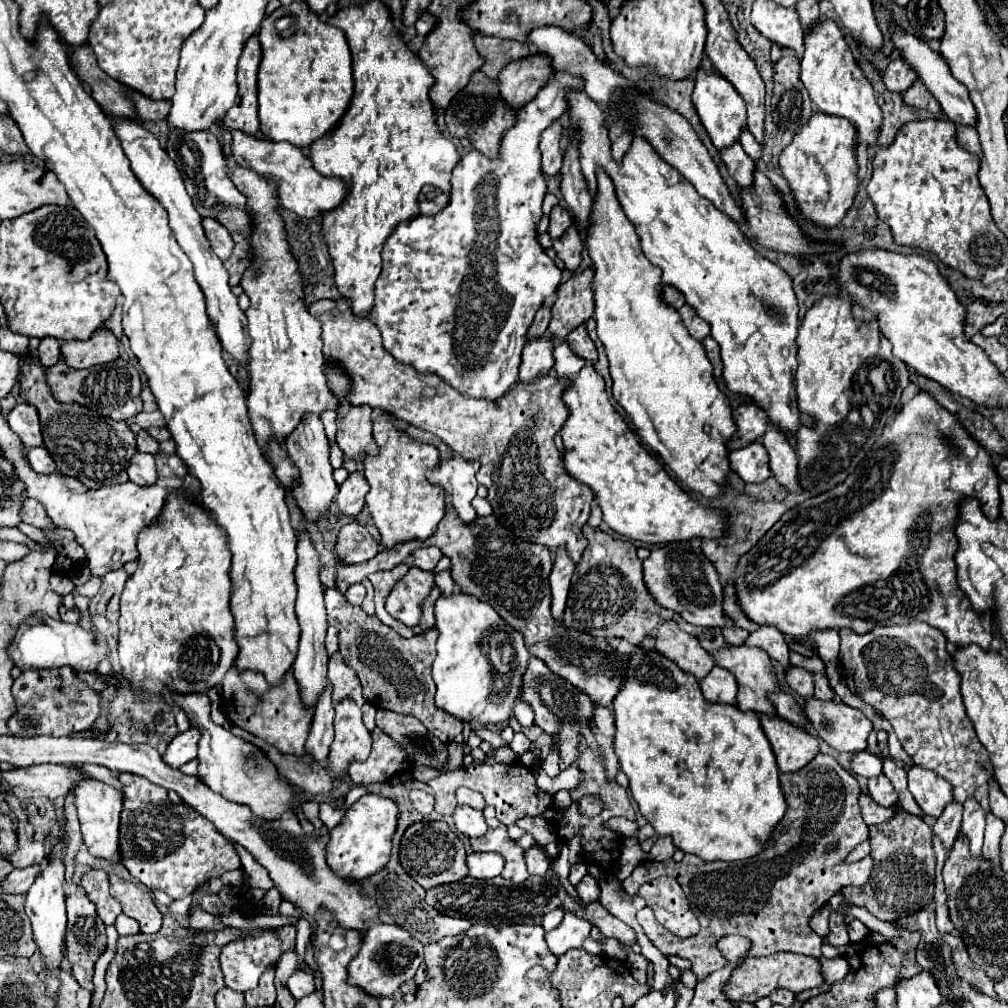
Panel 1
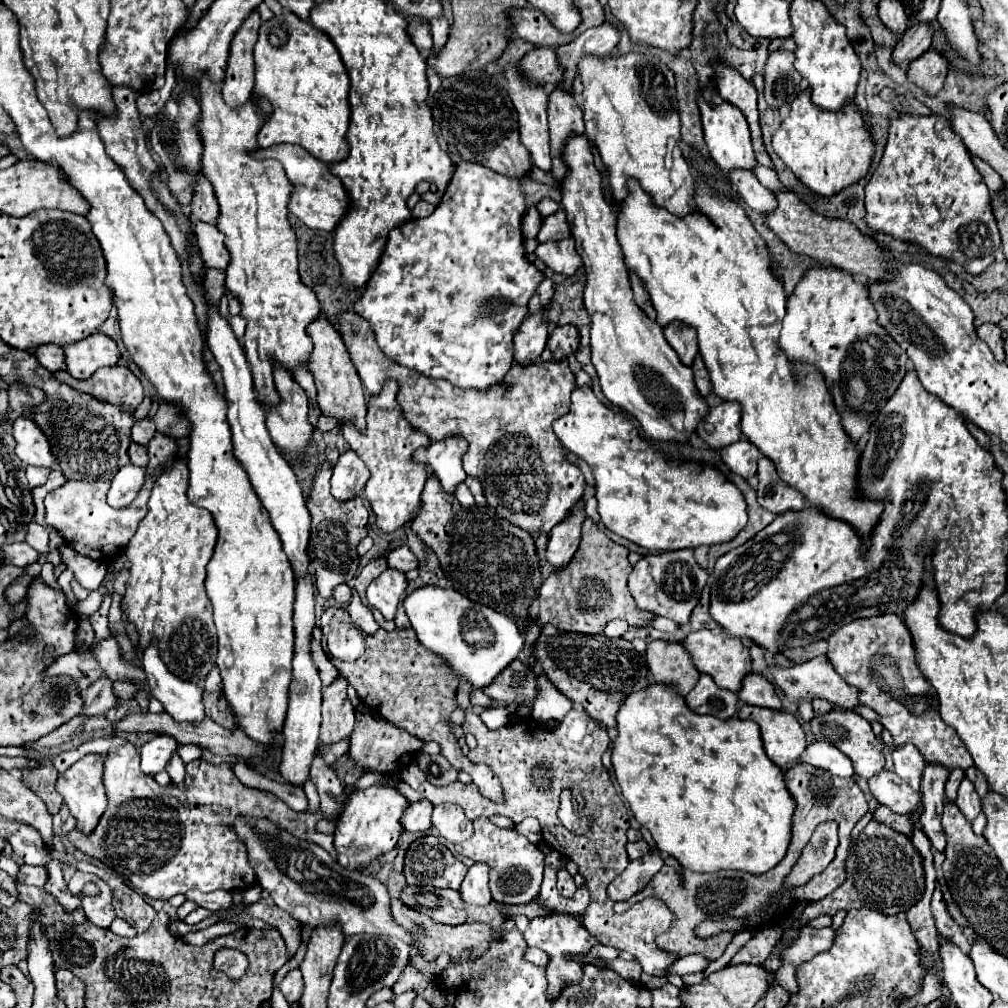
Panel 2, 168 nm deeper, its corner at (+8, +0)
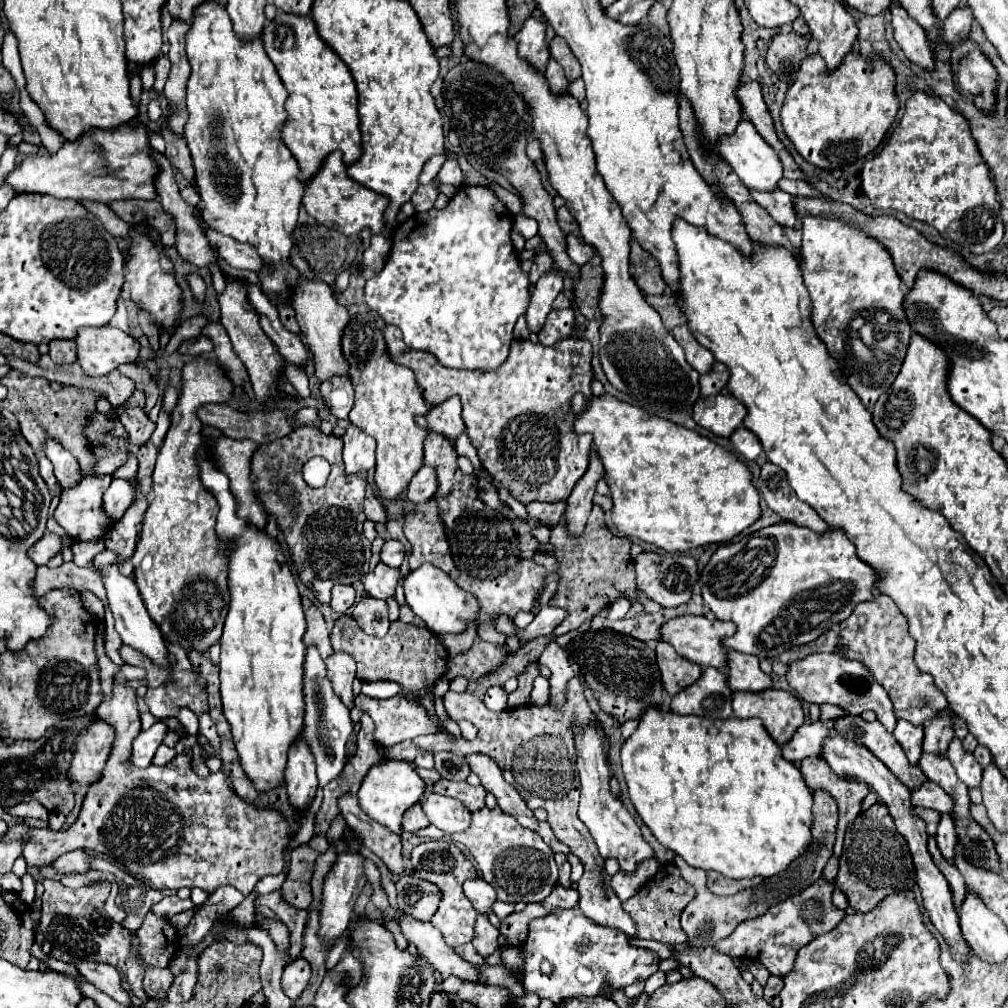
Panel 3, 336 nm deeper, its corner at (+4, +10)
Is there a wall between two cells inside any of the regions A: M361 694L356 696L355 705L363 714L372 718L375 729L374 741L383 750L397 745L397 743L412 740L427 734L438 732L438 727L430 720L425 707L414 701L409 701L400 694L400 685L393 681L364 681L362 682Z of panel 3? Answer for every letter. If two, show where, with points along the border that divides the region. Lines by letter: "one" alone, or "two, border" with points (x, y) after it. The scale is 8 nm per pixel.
A: two, border (361, 694), (374, 698), (388, 698), (399, 694)

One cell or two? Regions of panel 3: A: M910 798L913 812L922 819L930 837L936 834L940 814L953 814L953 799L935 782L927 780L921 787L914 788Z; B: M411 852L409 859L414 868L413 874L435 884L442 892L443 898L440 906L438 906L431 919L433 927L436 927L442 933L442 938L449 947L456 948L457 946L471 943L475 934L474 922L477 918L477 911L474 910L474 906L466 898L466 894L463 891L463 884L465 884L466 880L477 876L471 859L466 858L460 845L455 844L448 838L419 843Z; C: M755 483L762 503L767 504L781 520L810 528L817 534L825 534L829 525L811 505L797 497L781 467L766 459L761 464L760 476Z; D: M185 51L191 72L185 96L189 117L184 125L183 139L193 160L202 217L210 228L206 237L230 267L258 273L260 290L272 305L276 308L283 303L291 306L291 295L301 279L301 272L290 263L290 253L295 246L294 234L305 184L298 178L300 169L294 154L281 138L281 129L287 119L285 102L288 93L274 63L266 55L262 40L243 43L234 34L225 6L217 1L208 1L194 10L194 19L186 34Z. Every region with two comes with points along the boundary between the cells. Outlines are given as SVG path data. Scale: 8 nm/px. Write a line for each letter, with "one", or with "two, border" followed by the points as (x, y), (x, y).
A: two, border (914, 807), (919, 805), (934, 808), (940, 813)
B: one
C: one
D: two, border (210, 229), (212, 228), (219, 233), (248, 243), (263, 262), (262, 266), (256, 271)

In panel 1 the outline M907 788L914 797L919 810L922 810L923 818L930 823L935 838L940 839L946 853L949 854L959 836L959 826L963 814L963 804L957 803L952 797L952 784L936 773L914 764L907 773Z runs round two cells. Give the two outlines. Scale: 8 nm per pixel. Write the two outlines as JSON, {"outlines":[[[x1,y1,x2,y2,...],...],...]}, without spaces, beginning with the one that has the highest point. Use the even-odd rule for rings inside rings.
{"outlines":[[[914,764,908,771,907,788,927,823,941,817,944,808,954,800,952,784,919,765]],[[953,800,944,808,941,817,930,823,935,838,940,839,942,846,949,854,957,836,959,836,959,826,963,814,963,804]]]}

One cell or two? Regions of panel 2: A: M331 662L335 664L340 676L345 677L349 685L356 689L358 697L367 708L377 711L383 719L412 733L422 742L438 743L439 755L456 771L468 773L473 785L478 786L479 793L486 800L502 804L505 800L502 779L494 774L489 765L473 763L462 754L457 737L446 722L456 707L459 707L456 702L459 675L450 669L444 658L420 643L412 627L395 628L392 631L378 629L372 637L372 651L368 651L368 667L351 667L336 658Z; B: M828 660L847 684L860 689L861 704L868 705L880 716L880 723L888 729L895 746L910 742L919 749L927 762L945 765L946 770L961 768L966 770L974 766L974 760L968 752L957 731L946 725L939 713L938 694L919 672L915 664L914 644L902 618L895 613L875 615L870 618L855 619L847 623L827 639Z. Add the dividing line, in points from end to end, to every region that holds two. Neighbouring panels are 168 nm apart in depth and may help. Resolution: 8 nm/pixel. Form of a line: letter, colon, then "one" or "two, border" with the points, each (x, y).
A: one
B: one

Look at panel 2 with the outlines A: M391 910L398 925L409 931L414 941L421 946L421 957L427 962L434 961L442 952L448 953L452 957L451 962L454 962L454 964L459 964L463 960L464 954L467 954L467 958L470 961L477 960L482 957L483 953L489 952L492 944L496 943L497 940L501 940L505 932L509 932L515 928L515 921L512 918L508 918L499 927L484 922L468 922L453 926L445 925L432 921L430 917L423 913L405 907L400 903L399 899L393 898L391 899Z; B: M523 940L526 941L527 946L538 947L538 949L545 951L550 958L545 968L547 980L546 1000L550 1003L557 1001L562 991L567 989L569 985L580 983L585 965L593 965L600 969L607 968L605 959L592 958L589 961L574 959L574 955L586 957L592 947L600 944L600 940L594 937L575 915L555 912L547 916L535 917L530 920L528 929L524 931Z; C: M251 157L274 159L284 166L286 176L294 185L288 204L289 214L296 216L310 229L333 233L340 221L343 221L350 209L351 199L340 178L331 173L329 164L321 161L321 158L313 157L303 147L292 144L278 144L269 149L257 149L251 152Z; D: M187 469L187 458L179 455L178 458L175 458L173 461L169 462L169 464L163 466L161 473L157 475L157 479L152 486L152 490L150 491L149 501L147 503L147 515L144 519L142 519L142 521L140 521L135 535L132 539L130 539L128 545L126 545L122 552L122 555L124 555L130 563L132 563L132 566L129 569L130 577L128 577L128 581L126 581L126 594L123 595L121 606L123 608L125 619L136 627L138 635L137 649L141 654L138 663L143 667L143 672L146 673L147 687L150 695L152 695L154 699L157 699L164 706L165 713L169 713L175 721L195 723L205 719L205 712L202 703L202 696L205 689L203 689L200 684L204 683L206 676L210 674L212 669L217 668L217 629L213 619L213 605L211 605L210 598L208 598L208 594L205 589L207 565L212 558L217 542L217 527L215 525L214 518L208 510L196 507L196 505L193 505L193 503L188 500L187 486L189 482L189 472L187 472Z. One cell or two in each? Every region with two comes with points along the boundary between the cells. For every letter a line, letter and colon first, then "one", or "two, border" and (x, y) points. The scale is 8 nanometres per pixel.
A: one
B: one
C: one
D: two, border (140, 651), (154, 639), (158, 649), (158, 656), (171, 671), (185, 680), (200, 683)

